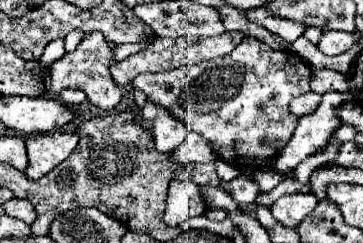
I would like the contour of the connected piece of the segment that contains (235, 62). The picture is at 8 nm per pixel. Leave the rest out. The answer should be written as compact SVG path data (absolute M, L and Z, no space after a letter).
M245 36L243 42L225 58L213 58L195 66L181 66L169 72L141 74L133 80L133 88L147 96L147 102L165 108L171 116L191 126L197 134L207 138L217 158L241 170L257 170L271 164L293 136L293 126L299 118L289 112L289 102L309 92L311 66L293 50L273 50L257 38Z

